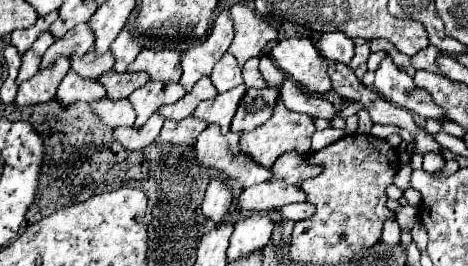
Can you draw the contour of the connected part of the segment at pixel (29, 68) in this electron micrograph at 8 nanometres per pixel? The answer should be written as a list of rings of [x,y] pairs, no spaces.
[[[45,31],[33,45],[31,49],[23,55],[23,65],[21,65],[21,71],[19,71],[19,83],[27,81],[29,77],[33,77],[37,71],[39,71],[39,63],[41,63],[41,57],[43,53],[53,45],[53,35],[49,31]]]

